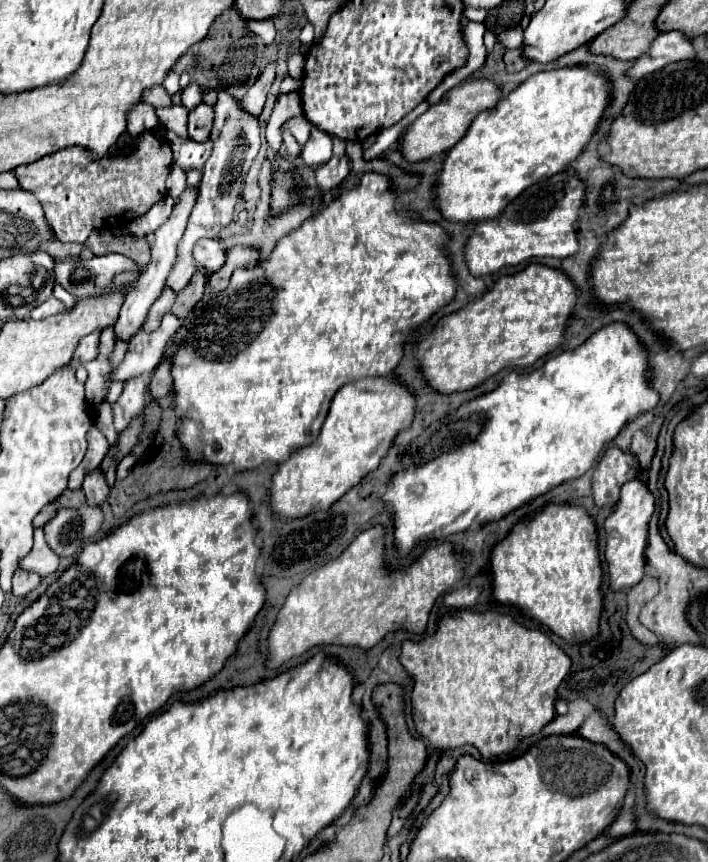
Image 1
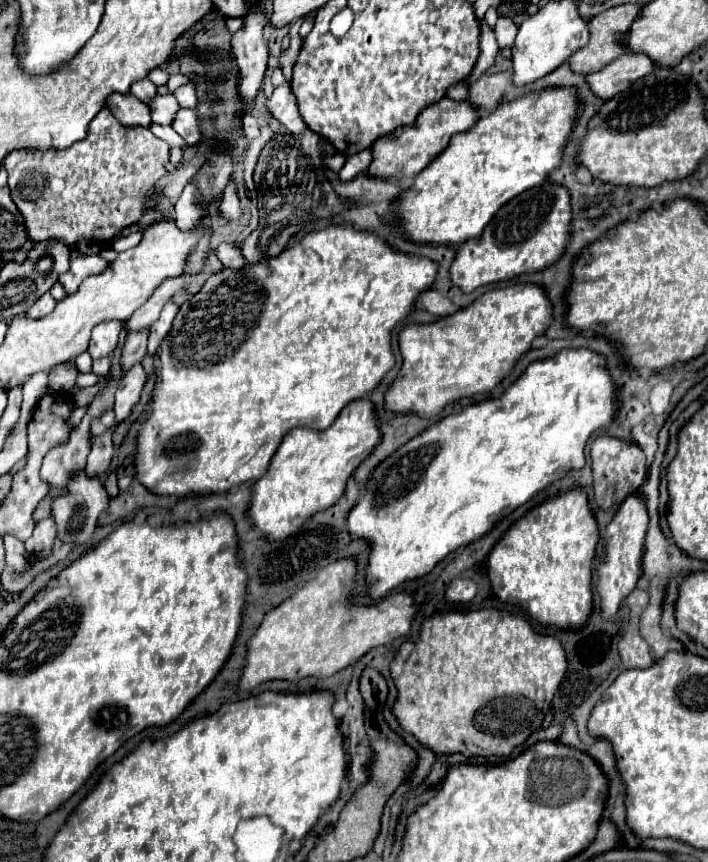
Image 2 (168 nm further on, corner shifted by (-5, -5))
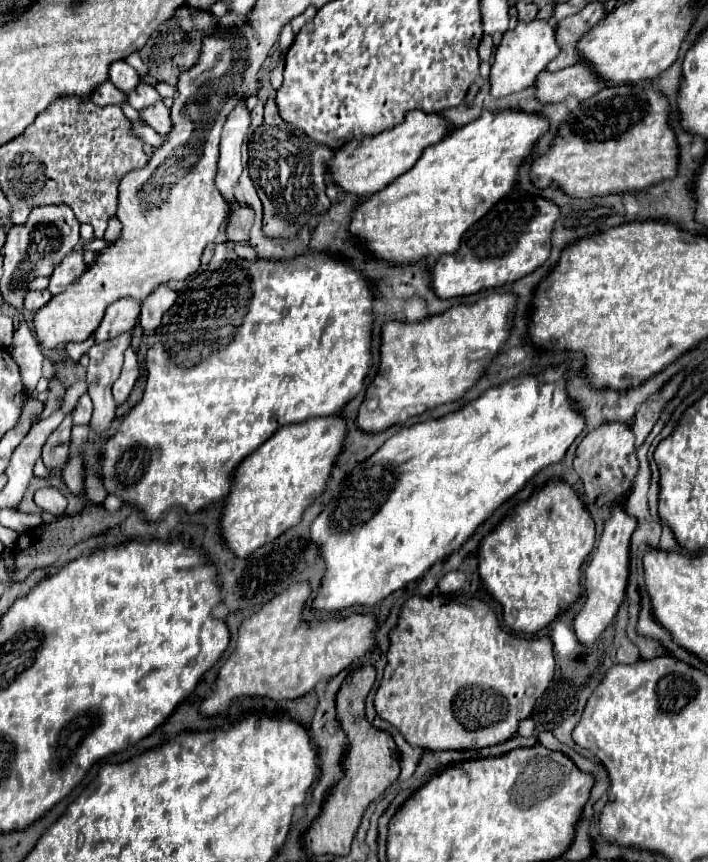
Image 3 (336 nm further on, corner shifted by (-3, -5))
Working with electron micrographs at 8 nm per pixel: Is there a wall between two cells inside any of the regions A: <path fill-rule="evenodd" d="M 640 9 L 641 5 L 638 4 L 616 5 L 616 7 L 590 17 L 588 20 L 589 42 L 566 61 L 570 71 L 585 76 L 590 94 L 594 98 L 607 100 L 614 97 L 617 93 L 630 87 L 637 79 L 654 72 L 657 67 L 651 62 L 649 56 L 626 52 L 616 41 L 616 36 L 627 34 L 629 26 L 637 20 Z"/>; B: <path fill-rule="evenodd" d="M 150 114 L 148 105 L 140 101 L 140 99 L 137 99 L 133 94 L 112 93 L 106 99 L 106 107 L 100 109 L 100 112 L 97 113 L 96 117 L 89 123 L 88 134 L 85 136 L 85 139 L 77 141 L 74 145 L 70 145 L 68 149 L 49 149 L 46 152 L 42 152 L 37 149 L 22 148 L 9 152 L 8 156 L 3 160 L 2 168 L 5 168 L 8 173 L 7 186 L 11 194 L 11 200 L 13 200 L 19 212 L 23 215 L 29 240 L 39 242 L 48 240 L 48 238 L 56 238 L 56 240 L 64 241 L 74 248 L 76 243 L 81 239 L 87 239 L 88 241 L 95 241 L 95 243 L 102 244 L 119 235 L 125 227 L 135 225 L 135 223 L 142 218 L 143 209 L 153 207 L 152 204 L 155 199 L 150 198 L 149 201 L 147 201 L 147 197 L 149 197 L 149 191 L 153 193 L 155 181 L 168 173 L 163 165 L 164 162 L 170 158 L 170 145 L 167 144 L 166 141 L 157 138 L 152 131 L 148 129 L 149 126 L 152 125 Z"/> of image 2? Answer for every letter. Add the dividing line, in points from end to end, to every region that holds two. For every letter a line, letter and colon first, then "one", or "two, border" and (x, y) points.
A: two, border (624, 50), (603, 68), (589, 72), (585, 76)
B: two, border (106, 105), (112, 114), (123, 124), (148, 127)

